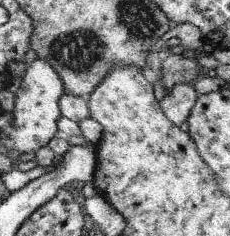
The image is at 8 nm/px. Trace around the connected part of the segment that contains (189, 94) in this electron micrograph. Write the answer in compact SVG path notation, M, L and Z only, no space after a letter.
M193 83L174 84L161 99L161 108L172 123L180 126L190 115L197 99Z

